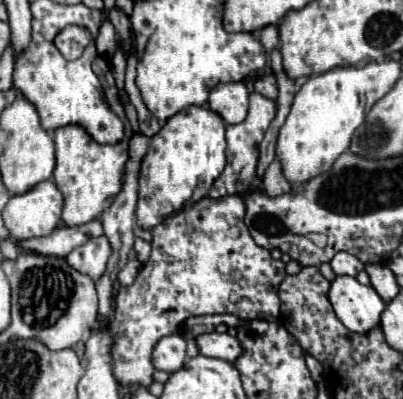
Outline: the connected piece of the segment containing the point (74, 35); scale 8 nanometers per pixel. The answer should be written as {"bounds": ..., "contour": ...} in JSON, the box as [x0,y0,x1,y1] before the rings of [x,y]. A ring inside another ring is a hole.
{"bounds":[55,25,93,59],"contour":[[[69,25],[55,37],[55,47],[61,51],[65,59],[79,59],[91,41],[93,37],[89,29],[79,25]]]}

